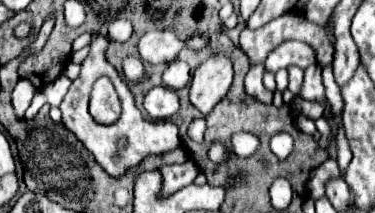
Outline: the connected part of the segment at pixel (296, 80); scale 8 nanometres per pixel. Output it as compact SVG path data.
M292 67L288 71L290 71L290 85L288 85L288 89L294 93L294 99L296 99L296 97L300 97L300 87L302 87L302 81L304 81L304 71L296 69L296 67Z

